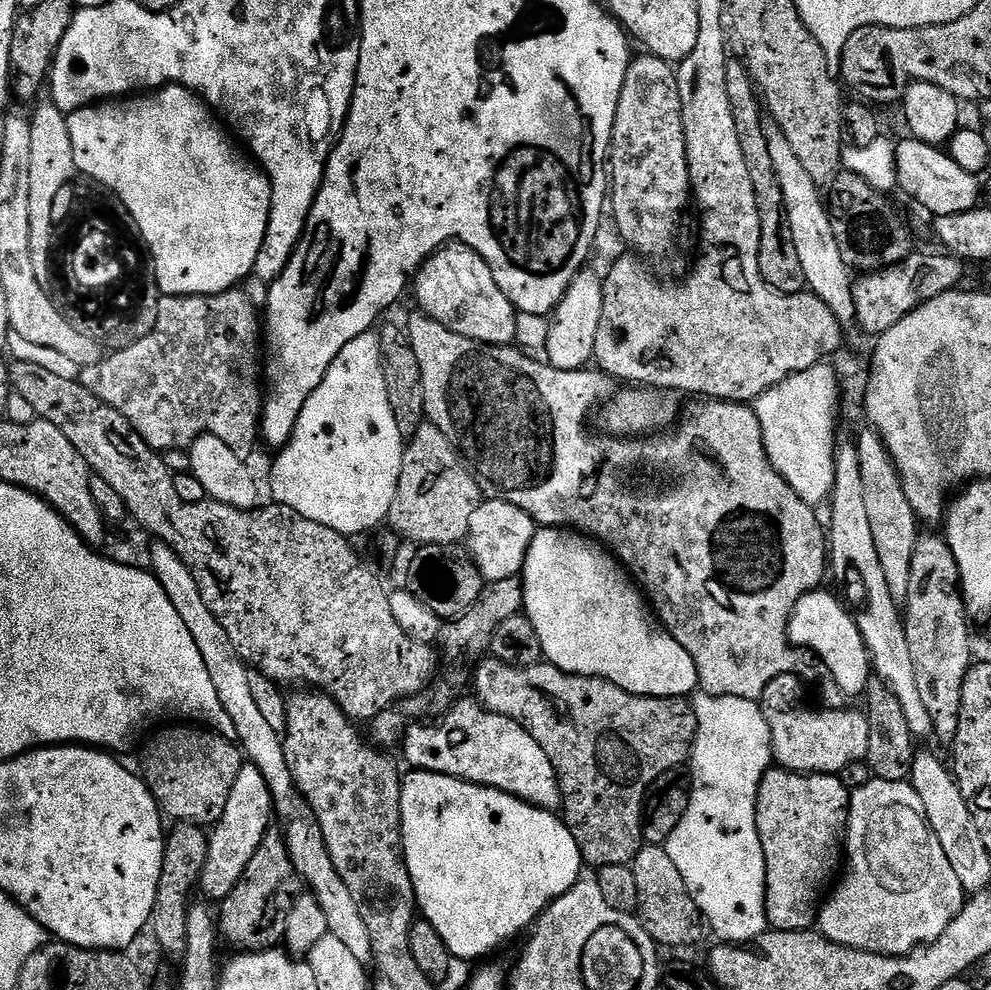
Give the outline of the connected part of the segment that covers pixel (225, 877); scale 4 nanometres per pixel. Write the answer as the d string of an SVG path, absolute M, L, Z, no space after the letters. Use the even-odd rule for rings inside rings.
M251 762L245 763L244 767L238 770L238 778L234 778L234 790L230 790L230 798L226 798L226 810L222 810L222 818L216 821L208 837L208 857L206 866L200 875L198 888L199 891L202 890L209 896L209 898L207 897L209 901L223 902L232 893L234 886L238 886L246 866L250 866L250 858L254 858L254 850L258 850L258 846L273 827L272 820L274 824L270 786L266 784L262 770L258 770L256 765Z

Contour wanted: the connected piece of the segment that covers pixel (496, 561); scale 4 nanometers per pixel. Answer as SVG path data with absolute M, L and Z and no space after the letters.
M488 498L477 506L474 510L474 518L470 518L466 548L485 581L519 577L523 573L526 554L530 550L530 542L534 538L537 527L536 521L530 514L504 500Z

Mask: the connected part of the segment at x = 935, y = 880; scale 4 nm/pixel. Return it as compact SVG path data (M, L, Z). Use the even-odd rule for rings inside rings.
M873 778L867 781L863 786L853 789L849 797L848 809L848 827L846 829L846 868L848 864L848 873L844 876L844 881L831 889L830 895L823 901L822 907L818 913L818 931L820 935L835 944L841 944L847 948L857 948L863 952L873 952L879 956L906 956L915 948L925 944L932 943L954 922L954 918L964 908L966 893L962 882L958 882L958 874L954 874L954 869L950 866L950 858L946 858L946 850L942 850L942 842L938 842L938 834L934 834L927 818L924 816L924 807L922 798L914 790L909 781L890 782L888 779Z

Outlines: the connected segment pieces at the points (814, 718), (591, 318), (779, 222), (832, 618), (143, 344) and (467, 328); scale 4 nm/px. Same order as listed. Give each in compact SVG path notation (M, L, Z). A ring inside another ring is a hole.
M795 675L779 676L766 686L762 697L764 717L770 726L775 763L791 772L838 774L848 764L863 761L870 746L867 715L860 712L815 712L796 701L800 684Z
M582 270L570 282L562 302L552 312L546 324L544 348L548 351L547 363L563 372L579 372L587 369L594 360L594 342L598 338L598 322L602 322L604 305L604 281L601 273Z
M729 59L726 66L726 94L730 94L734 130L738 130L738 142L742 145L742 154L745 155L746 166L750 169L750 182L754 182L754 198L760 211L760 275L780 292L803 292L806 285L802 262L798 259L798 250L794 246L794 234L790 234L782 186L770 158L770 142L766 142L766 116L762 111L762 100L743 59Z
M824 591L810 592L800 599L796 609L792 611L790 639L793 645L806 646L809 653L819 657L845 694L863 693L866 678L874 672L864 647L864 639L860 629L856 627L853 613L848 613L830 593Z
M229 290L227 292L220 292L217 296L166 296L160 297L160 313L158 314L158 322L154 326L154 330L150 334L146 334L146 338L141 340L133 340L130 346L113 351L113 356L108 360L108 396L106 395L106 403L111 408L116 408L122 415L128 418L136 429L138 434L142 437L151 448L157 450L167 450L169 448L191 449L192 444L196 439L205 434L211 434L222 438L222 442L226 442L230 446L230 450L234 450L234 454L238 454L241 458L248 458L248 455L256 448L256 440L258 444L258 437L261 435L260 418L262 415L262 316L258 309L251 304L250 298L243 290Z
M453 242L435 252L426 263L421 266L414 277L414 292L419 311L423 312L430 320L438 321L452 332L462 334L479 344L498 344L508 346L516 338L517 311L511 302L502 294L498 282L494 282L494 274L490 266L472 248L459 242Z

